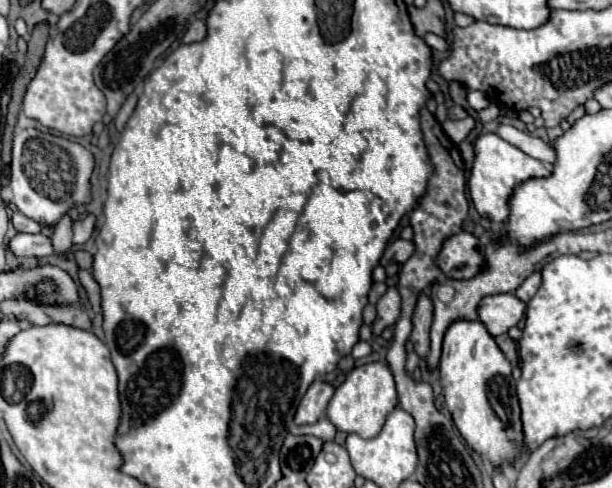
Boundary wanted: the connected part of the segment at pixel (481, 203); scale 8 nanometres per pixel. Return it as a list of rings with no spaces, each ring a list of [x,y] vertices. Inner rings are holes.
[[[495,133],[479,135],[477,141],[473,143],[473,147],[475,147],[475,159],[473,159],[471,175],[467,181],[471,201],[473,201],[475,209],[479,211],[479,215],[491,219],[493,223],[505,223],[509,217],[509,203],[507,201],[509,201],[513,189],[531,177],[549,175],[549,167],[545,163],[529,157],[527,153],[523,153],[515,145],[503,141]]]

